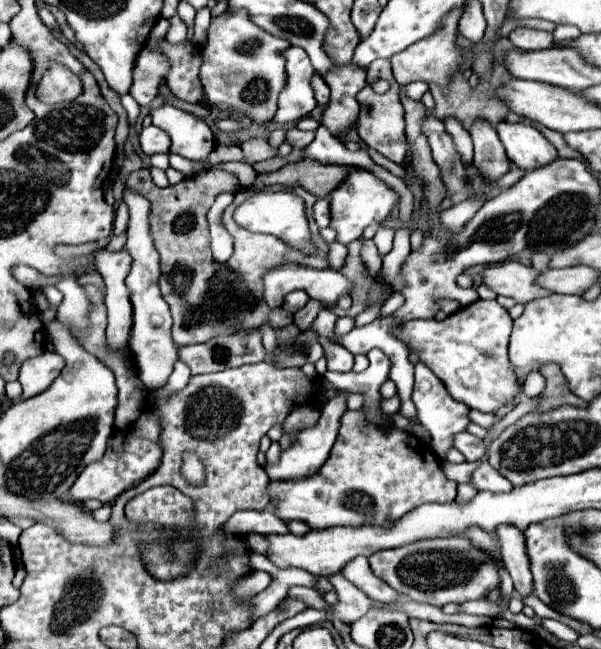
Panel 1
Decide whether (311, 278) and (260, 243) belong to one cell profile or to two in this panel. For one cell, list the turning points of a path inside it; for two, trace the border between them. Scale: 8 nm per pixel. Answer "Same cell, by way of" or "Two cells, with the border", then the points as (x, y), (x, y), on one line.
Two cells, with the border (261, 298), (264, 292), (264, 277), (266, 273), (273, 271), (273, 268), (290, 263), (319, 270), (330, 268)

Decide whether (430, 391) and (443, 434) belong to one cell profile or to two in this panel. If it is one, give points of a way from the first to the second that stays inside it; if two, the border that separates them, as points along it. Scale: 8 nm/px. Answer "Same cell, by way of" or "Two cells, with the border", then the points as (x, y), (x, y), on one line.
Same cell, by way of (432, 413)

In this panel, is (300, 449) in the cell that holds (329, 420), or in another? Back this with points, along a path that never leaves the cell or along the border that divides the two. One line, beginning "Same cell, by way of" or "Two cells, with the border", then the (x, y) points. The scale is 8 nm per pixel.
Same cell, by way of (329, 430), (317, 454)

